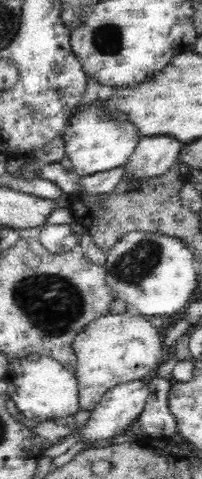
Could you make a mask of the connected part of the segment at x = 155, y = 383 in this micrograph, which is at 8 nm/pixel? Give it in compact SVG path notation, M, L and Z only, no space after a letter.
M155 376L147 380L147 385L150 389L150 393L144 412L135 424L131 425L127 433L124 434L134 435L134 440L142 438L170 438L176 433L175 430L177 429L176 419L172 416L171 410L169 409L169 390L171 389L171 382L164 377Z

